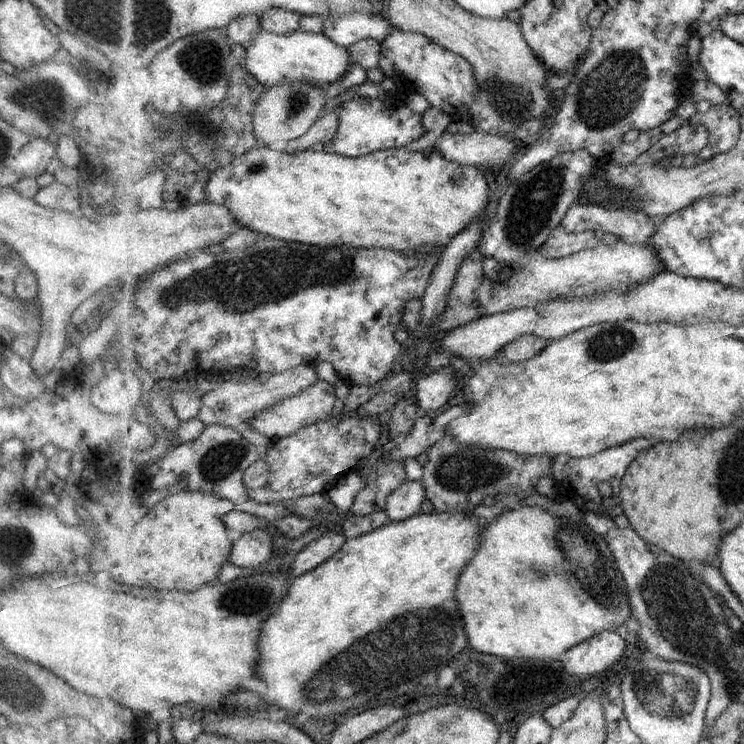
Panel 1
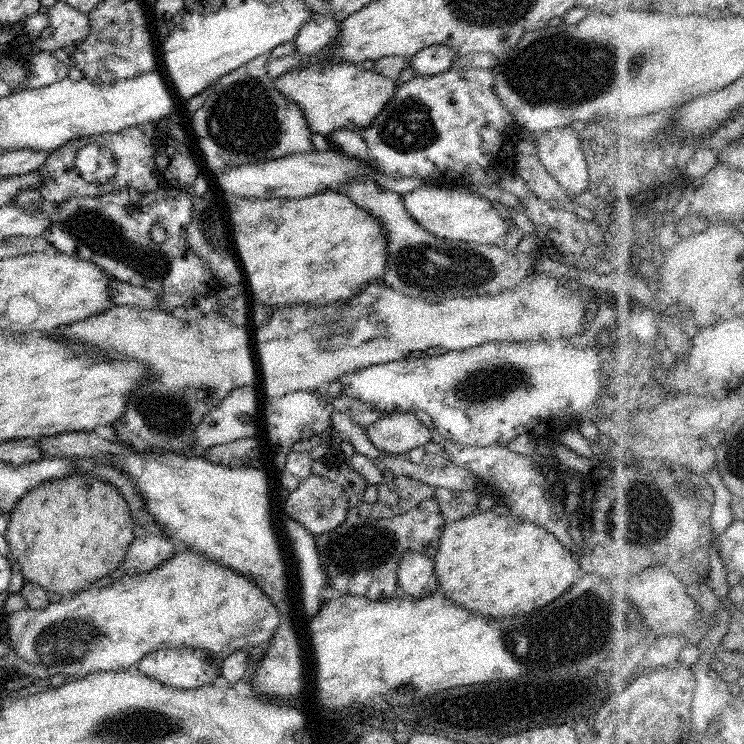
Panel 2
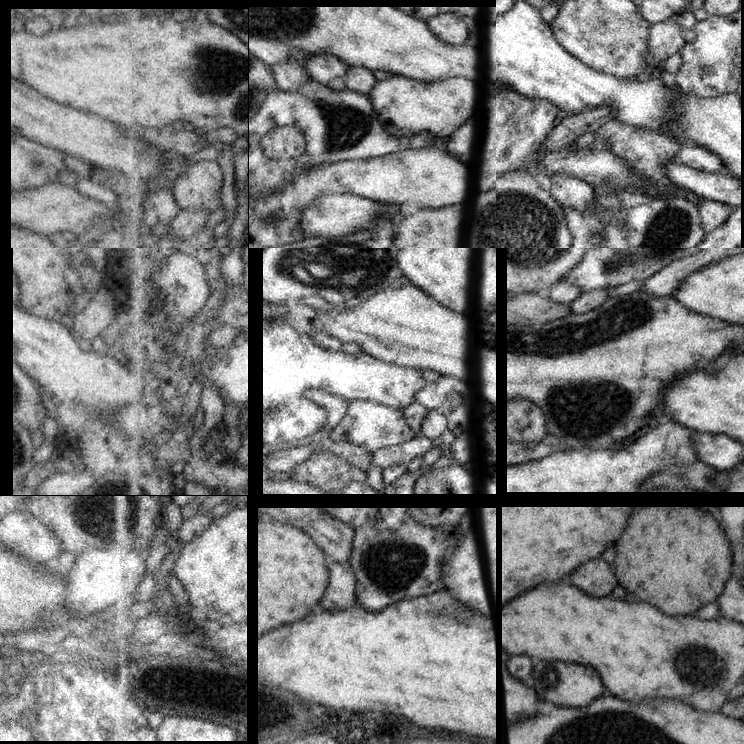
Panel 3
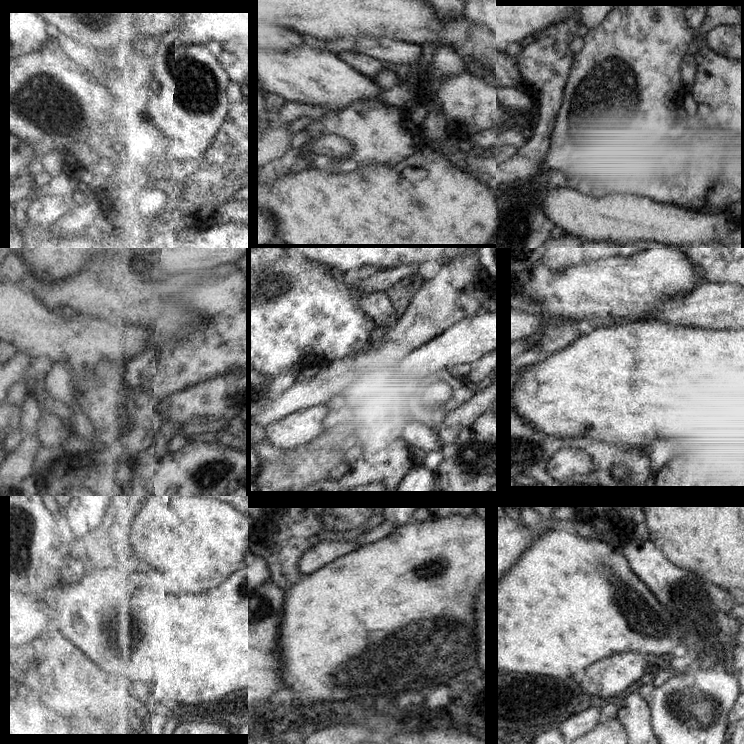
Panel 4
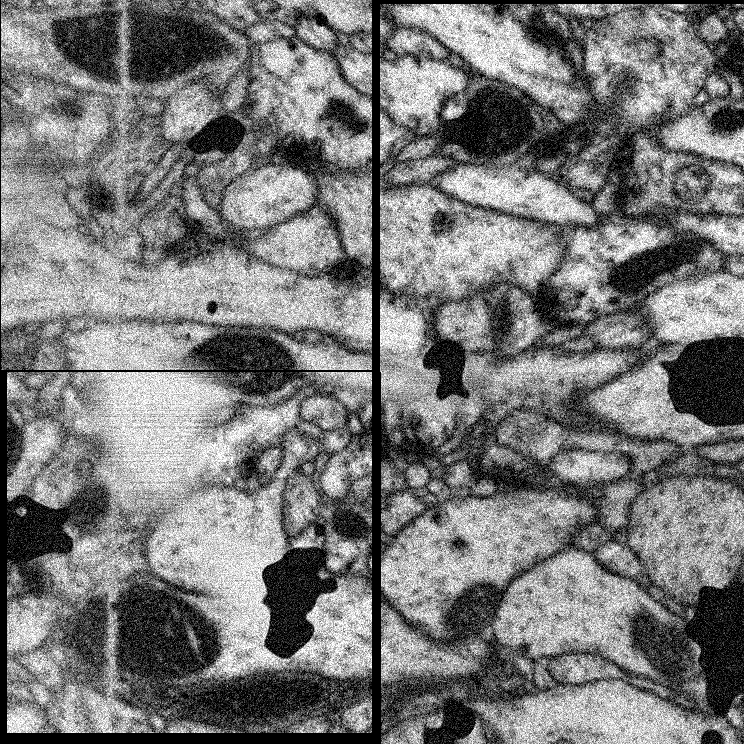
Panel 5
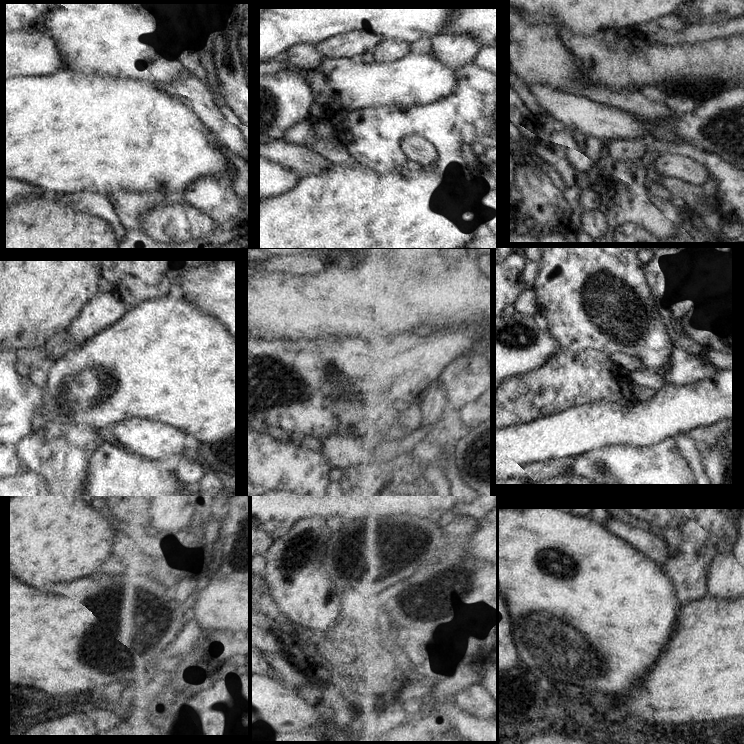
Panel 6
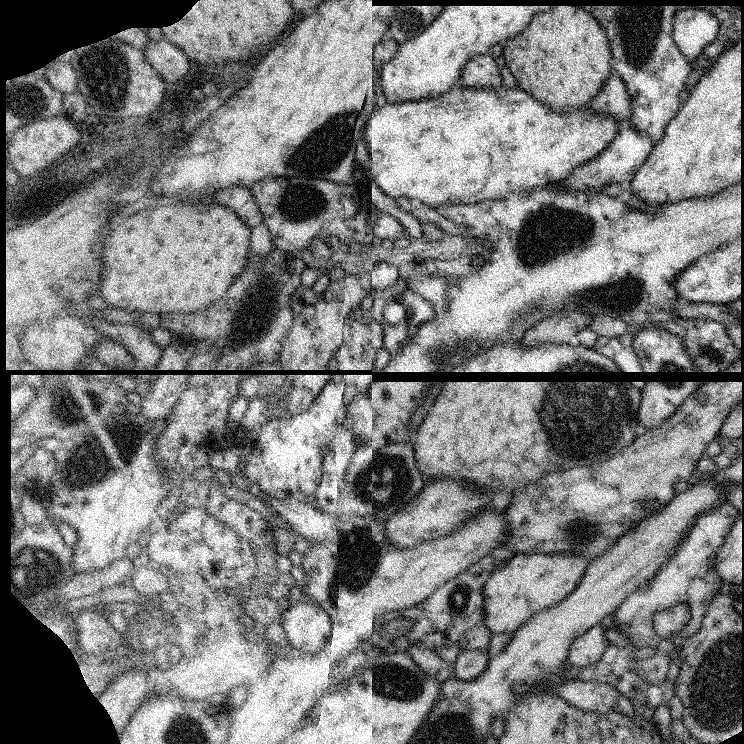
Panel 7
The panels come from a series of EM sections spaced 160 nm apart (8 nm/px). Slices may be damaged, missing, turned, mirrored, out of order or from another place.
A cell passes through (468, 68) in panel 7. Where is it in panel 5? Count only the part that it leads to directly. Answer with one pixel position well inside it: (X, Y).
(614, 556)

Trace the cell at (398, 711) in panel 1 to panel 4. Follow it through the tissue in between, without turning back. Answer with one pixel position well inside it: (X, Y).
(328, 743)

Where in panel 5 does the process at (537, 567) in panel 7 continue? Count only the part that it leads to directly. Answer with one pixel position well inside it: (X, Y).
(411, 94)

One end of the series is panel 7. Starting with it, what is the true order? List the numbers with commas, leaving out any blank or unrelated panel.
7, 3, 2, 5, 6, 4, 1

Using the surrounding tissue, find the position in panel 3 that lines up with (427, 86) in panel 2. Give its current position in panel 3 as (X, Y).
(322, 91)

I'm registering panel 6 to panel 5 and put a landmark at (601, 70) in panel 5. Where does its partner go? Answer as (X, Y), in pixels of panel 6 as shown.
(631, 284)

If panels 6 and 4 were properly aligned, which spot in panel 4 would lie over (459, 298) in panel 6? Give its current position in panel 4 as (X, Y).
(37, 296)

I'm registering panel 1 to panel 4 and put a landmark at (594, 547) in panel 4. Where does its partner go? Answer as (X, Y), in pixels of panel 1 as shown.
(572, 534)

